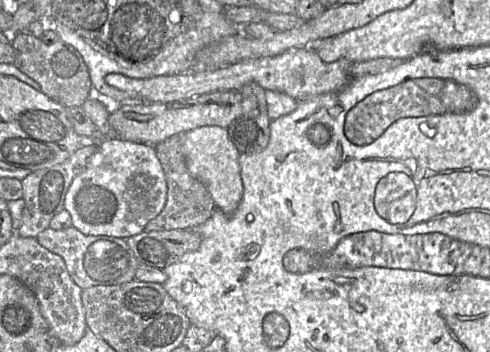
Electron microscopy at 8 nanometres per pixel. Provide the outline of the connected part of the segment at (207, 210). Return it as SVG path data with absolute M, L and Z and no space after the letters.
M185 132L174 134L154 146L167 183L167 199L163 210L146 225L144 230L160 231L193 228L204 223L215 210L215 203L206 186L192 176L187 168L183 142Z

